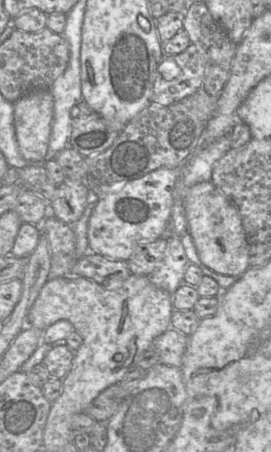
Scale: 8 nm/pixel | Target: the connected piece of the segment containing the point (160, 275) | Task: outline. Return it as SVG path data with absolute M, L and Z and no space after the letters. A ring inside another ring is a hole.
M179 237L167 240L167 247L161 265L150 275L149 280L157 287L173 294L184 282L184 274L188 263Z

